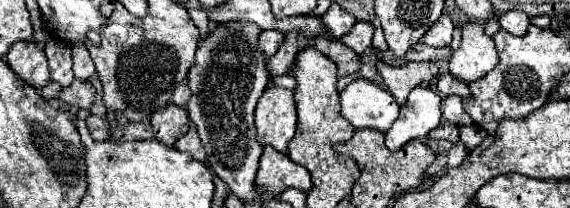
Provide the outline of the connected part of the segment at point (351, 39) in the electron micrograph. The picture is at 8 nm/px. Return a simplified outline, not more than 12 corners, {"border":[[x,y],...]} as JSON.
{"border":[[357,22],[353,30],[341,38],[355,54],[371,46],[371,22]]}

